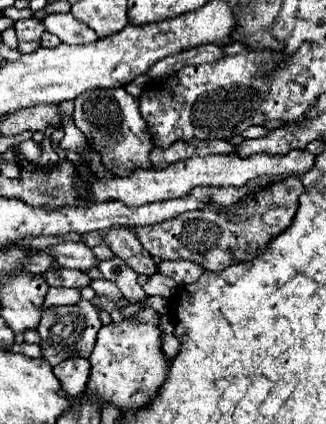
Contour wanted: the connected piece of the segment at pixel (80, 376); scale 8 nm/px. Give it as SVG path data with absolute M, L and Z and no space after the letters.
M73 356L57 364L53 372L61 380L61 392L65 392L67 396L79 396L85 390L85 384L91 372L91 364L87 358Z

